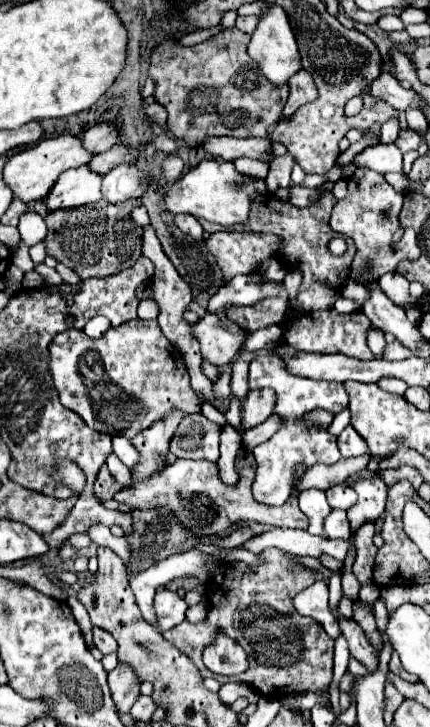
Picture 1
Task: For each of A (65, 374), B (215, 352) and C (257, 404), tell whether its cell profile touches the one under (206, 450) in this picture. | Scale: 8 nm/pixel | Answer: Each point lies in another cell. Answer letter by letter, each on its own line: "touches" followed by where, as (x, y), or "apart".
A: touches (191, 413)
B: apart
C: apart

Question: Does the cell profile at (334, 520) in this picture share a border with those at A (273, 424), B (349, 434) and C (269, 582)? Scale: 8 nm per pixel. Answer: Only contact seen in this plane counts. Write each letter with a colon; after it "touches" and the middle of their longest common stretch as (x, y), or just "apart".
A: apart
B: apart
C: apart

